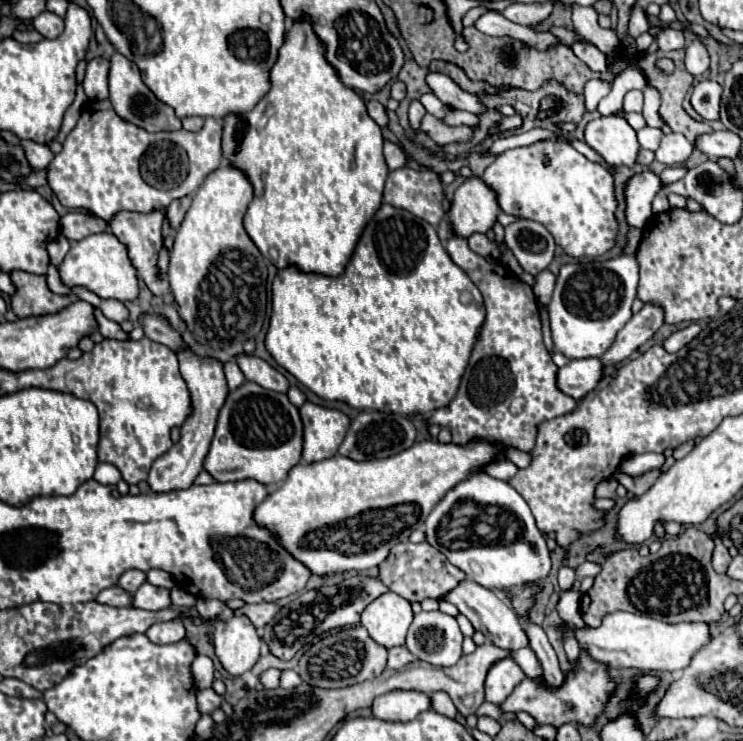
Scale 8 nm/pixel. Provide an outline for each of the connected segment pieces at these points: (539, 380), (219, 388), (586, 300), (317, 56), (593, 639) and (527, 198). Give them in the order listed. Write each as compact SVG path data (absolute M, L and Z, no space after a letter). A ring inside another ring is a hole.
M453 236L447 244L447 252L481 290L487 316L457 396L449 402L449 406L437 408L431 414L429 424L449 428L455 444L465 444L479 436L487 440L501 440L507 446L511 444L513 448L531 452L539 424L543 424L543 420L563 416L577 406L571 396L557 390L557 366L543 344L537 298L531 286L517 280L507 266L501 262L489 262L471 252L465 238ZM517 398L523 398L523 410L513 414L511 404Z
M183 348L181 352L177 352L177 358L179 358L181 376L187 382L187 388L191 392L193 412L187 418L187 422L181 426L181 440L177 444L173 444L171 450L167 450L163 456L159 456L153 462L149 478L147 478L151 492L183 490L183 488L189 488L193 484L197 474L203 470L203 458L207 456L207 450L209 450L209 444L213 438L219 408L225 404L227 394L229 394L227 380L223 376L223 364L219 360L213 360L209 356L201 356L191 348Z
M635 254L585 264L563 264L555 282L553 298L547 306L555 350L569 360L597 358L615 340L617 332L631 318L631 304L637 296L639 268ZM603 266L603 282L601 282Z
M303 18L303 22L297 22L291 26L291 32L285 38L285 44L279 50L279 58L275 62L275 66L271 68L271 90L257 102L257 106L249 112L243 114L229 114L223 120L223 156L225 162L237 166L237 168L245 168L253 188L255 188L255 198L249 204L249 210L245 214L245 230L249 234L249 238L253 240L253 244L261 250L261 254L271 260L271 250L277 250L277 260L273 262L273 266L277 270L287 268L287 264L299 264L299 268L303 268L303 272L319 272L323 276L341 276L343 268L347 266L347 260L351 260L351 252L355 250L355 244L367 224L367 220L371 220L371 216L379 210L379 204L383 202L383 184L387 180L389 168L383 160L383 136L381 136L381 128L369 118L367 110L365 110L365 102L363 98L347 88L339 76L335 74L335 70L327 64L325 60L325 50L321 46L321 42L317 40L317 36L311 30L311 24L307 22L307 18Z
M613 612L603 618L599 628L571 628L575 630L581 650L587 650L597 662L603 662L609 668L639 668L649 672L685 670L691 662L691 656L711 642L709 624L667 624L651 616L637 616L631 612Z
M541 140L531 146L507 150L499 154L497 160L485 170L483 182L495 192L497 202L505 214L541 222L569 256L601 256L615 246L617 220L613 212L617 208L617 200L613 196L613 178L601 164L587 160L571 144L557 140Z

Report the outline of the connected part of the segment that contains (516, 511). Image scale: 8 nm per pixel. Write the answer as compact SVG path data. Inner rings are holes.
M479 472L459 486L433 508L425 520L427 542L443 552L465 576L483 588L503 590L543 580L551 570L549 548L535 526L531 510L521 494L507 482ZM469 536L469 540L463 540Z

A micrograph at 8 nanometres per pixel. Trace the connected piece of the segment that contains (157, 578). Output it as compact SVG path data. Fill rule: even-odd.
M151 570L147 572L147 582L153 584L153 586L159 586L159 588L173 588L175 586L175 580L171 574L163 572L163 570Z

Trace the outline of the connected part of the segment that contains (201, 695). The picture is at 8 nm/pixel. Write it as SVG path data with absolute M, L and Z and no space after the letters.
M213 688L199 690L197 692L197 704L199 704L199 712L201 714L211 714L215 708L221 706L221 696L217 696L213 692Z

